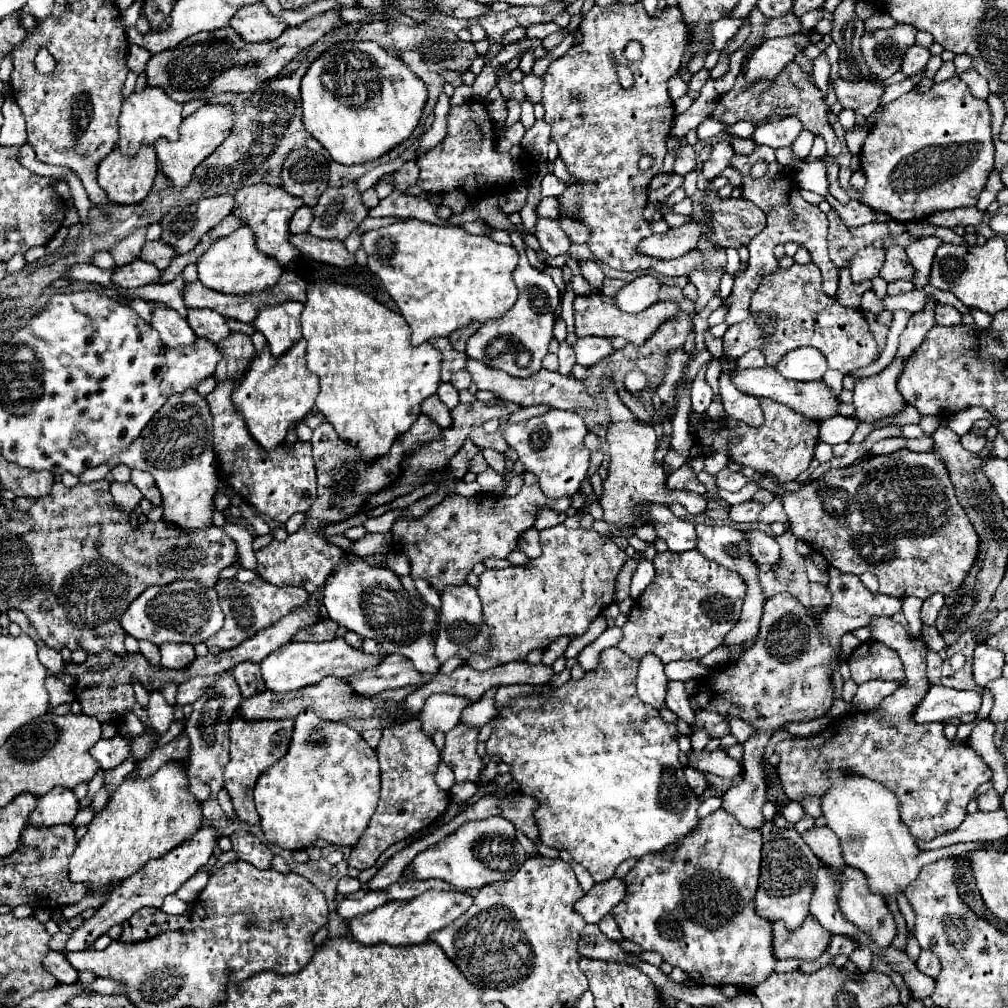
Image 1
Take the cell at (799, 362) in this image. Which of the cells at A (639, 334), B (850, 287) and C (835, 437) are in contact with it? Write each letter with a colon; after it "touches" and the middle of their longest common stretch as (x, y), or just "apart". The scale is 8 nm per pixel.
A: apart
B: apart
C: apart

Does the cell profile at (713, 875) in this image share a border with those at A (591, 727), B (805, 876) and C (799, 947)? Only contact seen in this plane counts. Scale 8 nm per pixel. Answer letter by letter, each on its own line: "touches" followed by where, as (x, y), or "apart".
A: touches (670, 844)
B: touches (758, 881)
C: touches (772, 942)

